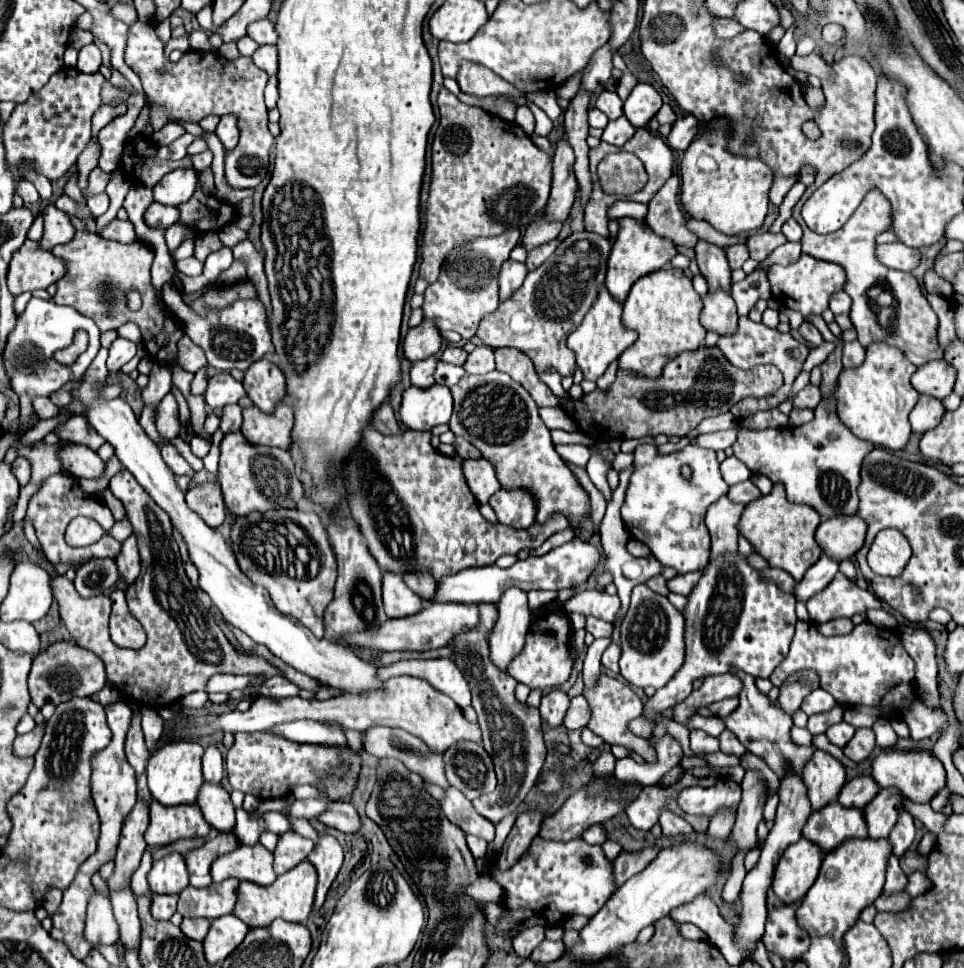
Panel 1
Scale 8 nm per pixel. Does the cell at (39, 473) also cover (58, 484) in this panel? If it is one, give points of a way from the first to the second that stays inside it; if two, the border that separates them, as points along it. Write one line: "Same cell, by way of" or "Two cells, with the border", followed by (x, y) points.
Two cells, with the border (27, 515), (30, 498), (40, 489), (43, 481), (57, 473), (59, 469)

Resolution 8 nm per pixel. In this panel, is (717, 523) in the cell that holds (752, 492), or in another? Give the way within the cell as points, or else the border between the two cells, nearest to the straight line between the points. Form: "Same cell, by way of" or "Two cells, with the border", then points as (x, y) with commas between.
Two cells, with the border (728, 495), (729, 499), (731, 501), (734, 501), (734, 504), (743, 504), (745, 507)

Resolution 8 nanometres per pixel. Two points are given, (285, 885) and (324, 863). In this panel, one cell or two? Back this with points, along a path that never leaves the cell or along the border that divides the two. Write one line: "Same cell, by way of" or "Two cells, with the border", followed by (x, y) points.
Two cells, with the border (307, 859), (308, 862), (310, 862), (310, 864), (314, 866), (317, 872), (317, 888), (313, 905), (313, 914)

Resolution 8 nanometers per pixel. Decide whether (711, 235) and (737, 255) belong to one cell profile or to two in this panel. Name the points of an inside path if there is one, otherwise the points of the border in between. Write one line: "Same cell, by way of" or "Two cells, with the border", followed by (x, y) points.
Two cells, with the border (725, 249), (728, 246), (736, 245), (737, 243), (745, 244)

